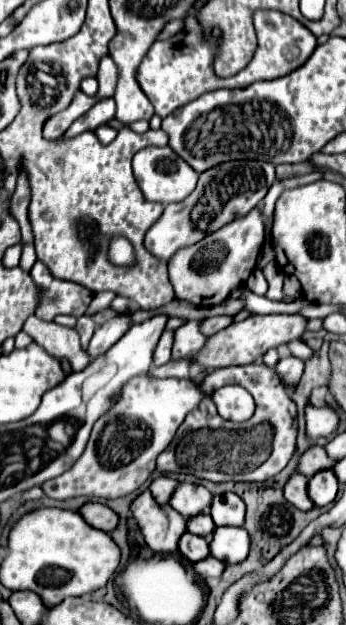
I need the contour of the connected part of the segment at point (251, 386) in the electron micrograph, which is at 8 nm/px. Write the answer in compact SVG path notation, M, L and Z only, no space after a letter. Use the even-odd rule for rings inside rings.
M263 362L219 368L209 372L199 388L205 394L201 404L187 414L173 442L157 458L157 470L161 474L183 472L211 482L265 482L287 466L297 442L297 406L285 392L283 382L273 368L265 366ZM227 384L239 384L255 398L257 410L247 422L235 424L219 416L211 400L211 392ZM257 426L259 440L255 436Z

